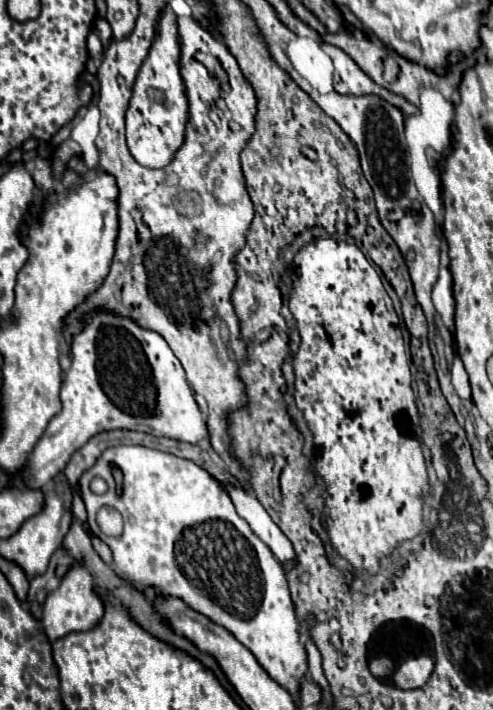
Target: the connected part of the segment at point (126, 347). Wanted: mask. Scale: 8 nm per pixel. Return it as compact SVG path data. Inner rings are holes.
M91 313L85 329L73 337L71 369L61 387L61 401L61 413L49 421L43 437L19 469L29 489L51 485L53 477L67 467L71 455L103 431L131 429L193 445L209 441L207 421L167 341L159 333L141 329L131 319L111 313Z

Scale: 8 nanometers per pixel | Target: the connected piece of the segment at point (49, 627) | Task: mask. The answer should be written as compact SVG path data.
M73 565L73 569L65 575L65 579L61 581L61 585L47 593L43 605L41 605L41 631L47 635L47 639L53 643L61 637L65 637L67 633L73 631L89 631L93 629L99 619L103 617L103 601L99 599L99 595L93 593L93 577L91 573L87 573L85 569L79 569L79 565Z

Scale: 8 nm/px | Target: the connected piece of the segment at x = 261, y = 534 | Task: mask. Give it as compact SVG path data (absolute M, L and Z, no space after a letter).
M223 483L229 491L237 513L249 523L253 533L273 551L273 555L285 565L285 571L293 571L297 567L297 557L291 541L285 537L285 533L273 523L269 513L263 509L263 505L245 489L237 485Z

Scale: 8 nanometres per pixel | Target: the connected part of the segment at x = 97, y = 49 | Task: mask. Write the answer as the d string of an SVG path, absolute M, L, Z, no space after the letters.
M95 31L89 33L89 37L87 37L87 47L89 47L89 53L91 53L93 59L101 59L101 57L103 57L103 47L101 47L101 41L99 41L99 37L97 37Z

